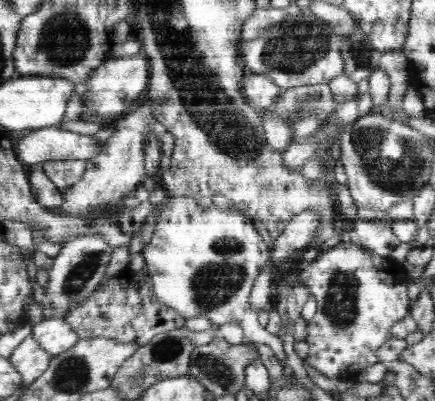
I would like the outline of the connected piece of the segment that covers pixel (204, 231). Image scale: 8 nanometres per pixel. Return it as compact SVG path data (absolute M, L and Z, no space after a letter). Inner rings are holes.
M167 195L161 204L161 214L155 226L150 242L143 246L141 251L145 258L145 268L151 277L153 291L162 304L178 311L184 318L203 316L210 319L215 325L222 326L237 322L244 331L242 342L264 343L276 353L280 361L287 360L282 341L278 335L272 335L258 321L258 309L250 308L250 292L254 281L266 266L268 261L268 245L256 231L253 221L248 214L240 210L233 213L235 208L231 203L229 211L222 211L212 205L207 211L198 209L198 200L195 198L174 198Z

